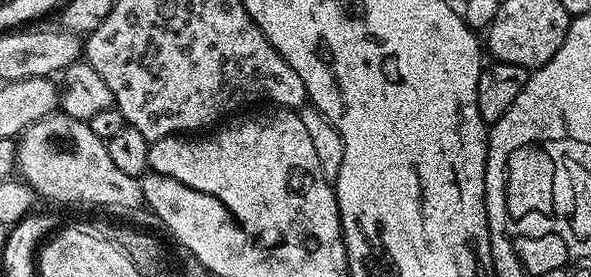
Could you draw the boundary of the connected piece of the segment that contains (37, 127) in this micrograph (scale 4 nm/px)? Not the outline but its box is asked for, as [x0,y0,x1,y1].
[17,113,144,207]

